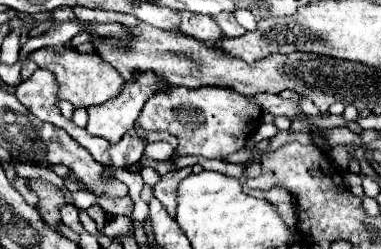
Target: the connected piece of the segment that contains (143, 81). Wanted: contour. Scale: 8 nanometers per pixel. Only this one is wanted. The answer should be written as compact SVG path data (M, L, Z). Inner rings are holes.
M140 71L140 73L134 75L134 81L124 83L124 87L120 89L120 93L118 93L116 97L108 99L108 101L102 103L102 105L92 105L92 107L88 107L90 119L88 119L86 131L92 133L92 135L104 137L104 139L108 139L110 143L118 143L118 141L122 139L122 135L134 127L134 121L136 121L136 117L140 115L140 109L142 109L142 105L146 103L146 99L150 99L150 97L154 97L154 95L158 95L158 93L168 93L170 89L172 89L172 85L170 85L166 79L158 77L154 71Z

